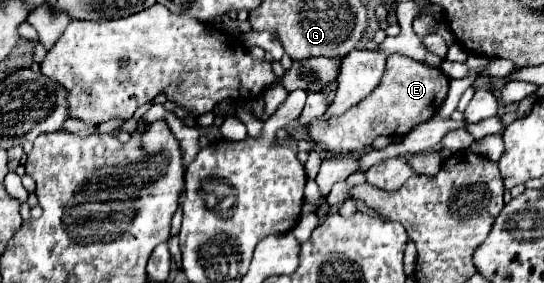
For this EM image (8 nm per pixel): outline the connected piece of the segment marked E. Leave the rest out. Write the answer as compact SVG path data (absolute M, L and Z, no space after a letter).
M394 53L386 61L386 71L378 89L374 89L358 105L350 107L340 117L318 119L306 125L308 137L326 153L344 155L364 151L372 145L378 135L406 135L416 125L428 121L438 113L438 107L444 103L448 93L448 77L438 67L428 67L412 57Z

